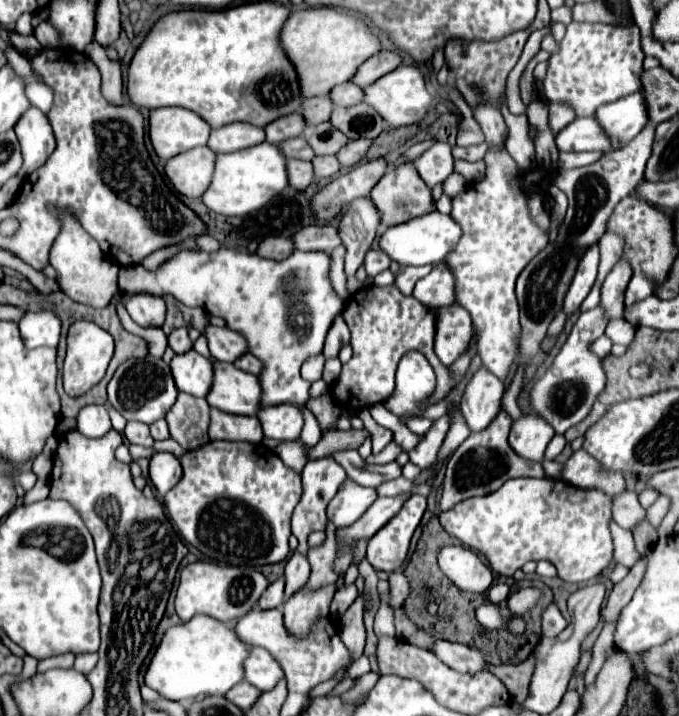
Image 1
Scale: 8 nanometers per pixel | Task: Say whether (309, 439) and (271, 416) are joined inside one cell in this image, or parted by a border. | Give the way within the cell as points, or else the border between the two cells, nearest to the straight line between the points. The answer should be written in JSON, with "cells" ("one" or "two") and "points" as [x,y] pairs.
{"cells":"two","points":[[300,437],[304,426],[304,416],[302,410],[300,409],[301,406]]}

